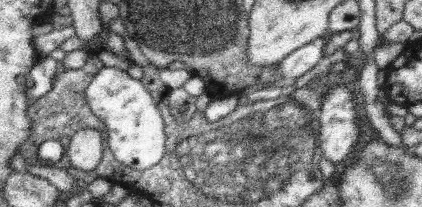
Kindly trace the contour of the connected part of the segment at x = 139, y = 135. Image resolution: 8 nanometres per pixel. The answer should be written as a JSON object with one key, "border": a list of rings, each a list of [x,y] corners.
{"border":[[[116,67],[101,68],[85,89],[88,107],[107,126],[106,144],[115,159],[129,169],[143,171],[157,165],[166,152],[164,121],[141,80]]]}

